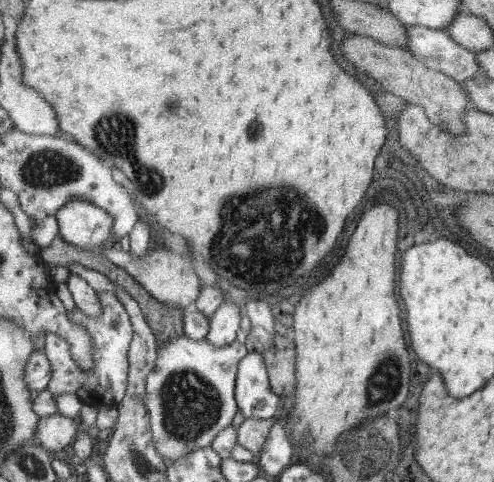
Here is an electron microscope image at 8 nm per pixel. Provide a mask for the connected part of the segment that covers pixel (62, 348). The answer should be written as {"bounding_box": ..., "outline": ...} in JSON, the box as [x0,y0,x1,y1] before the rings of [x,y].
{"bounding_box":[45,292,135,407],"outline":[[[99,292],[103,313],[98,317],[87,315],[82,309],[69,309],[68,315],[75,323],[82,323],[95,343],[96,366],[92,372],[80,368],[72,356],[71,344],[58,333],[46,335],[45,352],[53,366],[53,377],[48,389],[55,398],[64,393],[77,394],[84,405],[117,407],[126,396],[130,386],[130,347],[134,340],[135,328],[126,305],[114,292]]]}

